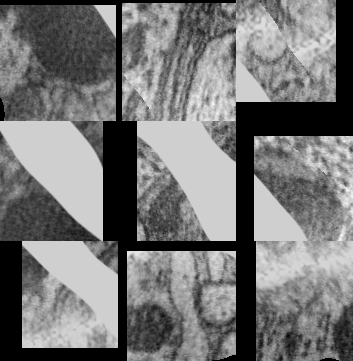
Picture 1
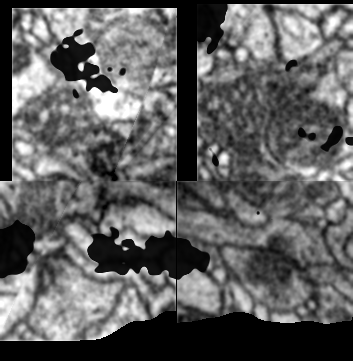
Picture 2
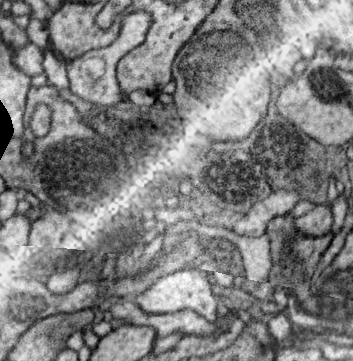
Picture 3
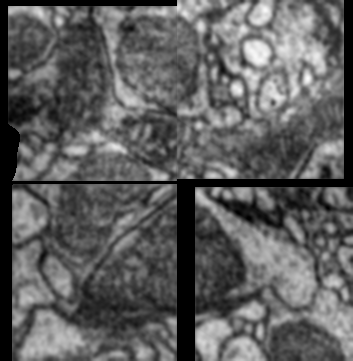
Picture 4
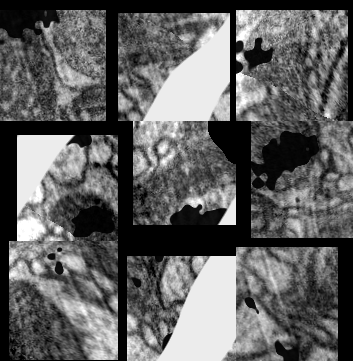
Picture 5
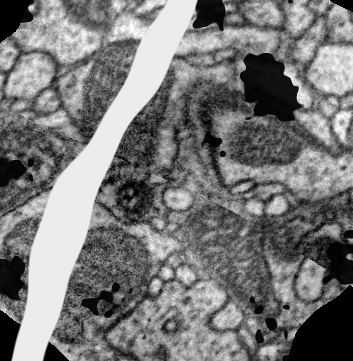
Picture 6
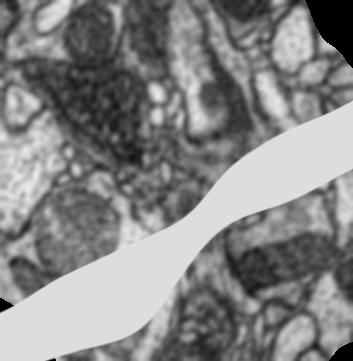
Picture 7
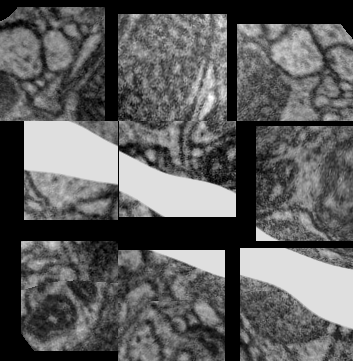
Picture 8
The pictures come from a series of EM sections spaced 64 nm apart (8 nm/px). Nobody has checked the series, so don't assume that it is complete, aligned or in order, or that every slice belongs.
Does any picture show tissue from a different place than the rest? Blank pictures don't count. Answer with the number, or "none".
1

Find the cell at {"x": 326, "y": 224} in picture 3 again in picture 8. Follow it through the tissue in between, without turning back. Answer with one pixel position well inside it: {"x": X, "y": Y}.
{"x": 328, "y": 87}

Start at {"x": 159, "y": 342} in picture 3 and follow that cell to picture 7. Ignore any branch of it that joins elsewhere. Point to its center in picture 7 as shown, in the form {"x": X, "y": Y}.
{"x": 312, "y": 74}

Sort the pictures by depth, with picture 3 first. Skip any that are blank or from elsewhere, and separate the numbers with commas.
3, 2, 7, 6, 5, 4, 8

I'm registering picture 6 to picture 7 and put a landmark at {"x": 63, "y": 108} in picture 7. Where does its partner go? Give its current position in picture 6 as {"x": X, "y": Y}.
{"x": 221, "y": 275}

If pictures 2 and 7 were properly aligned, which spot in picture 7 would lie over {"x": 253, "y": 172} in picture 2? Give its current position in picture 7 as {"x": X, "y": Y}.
{"x": 151, "y": 61}

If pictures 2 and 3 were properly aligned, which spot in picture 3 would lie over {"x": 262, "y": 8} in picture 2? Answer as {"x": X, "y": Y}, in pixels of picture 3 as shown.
{"x": 124, "y": 51}

